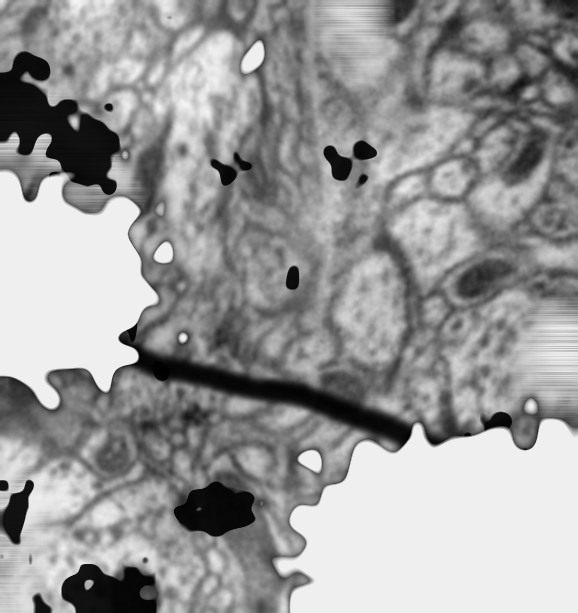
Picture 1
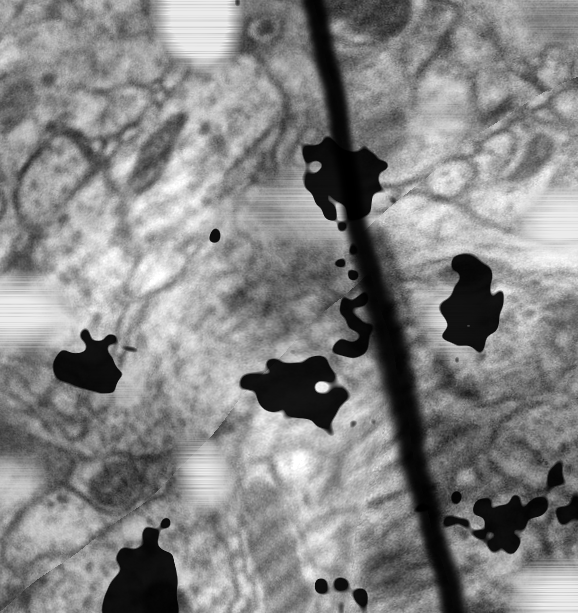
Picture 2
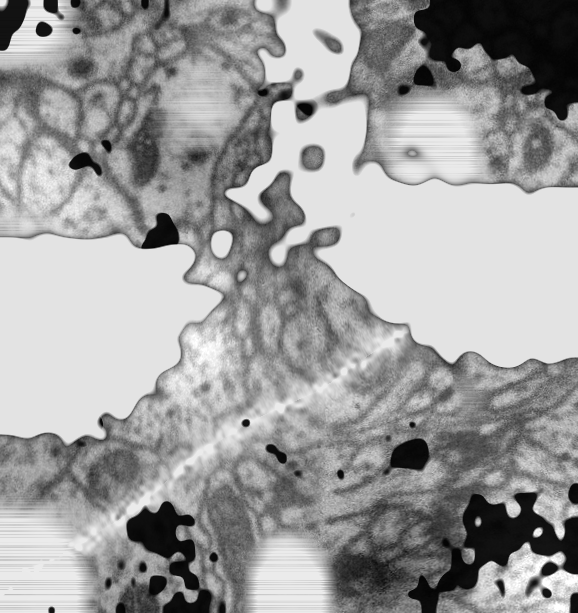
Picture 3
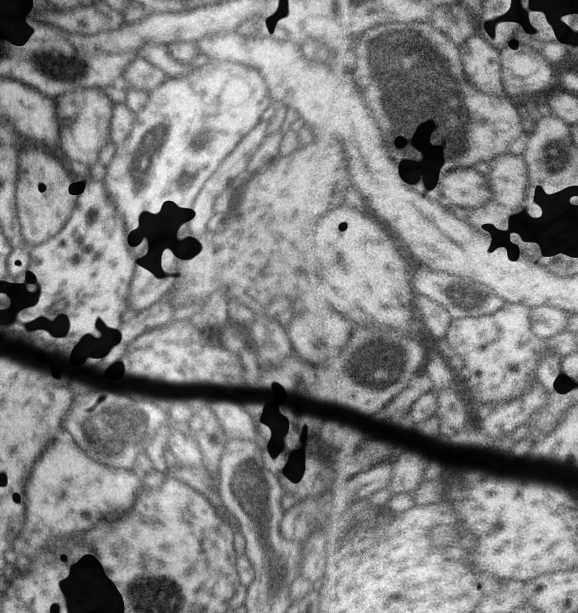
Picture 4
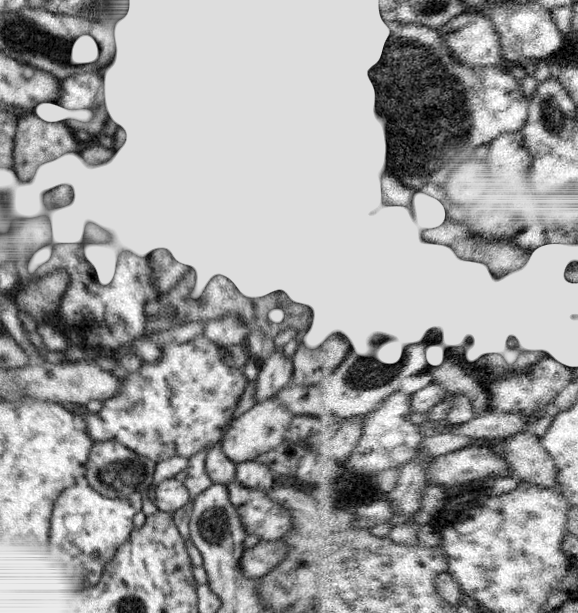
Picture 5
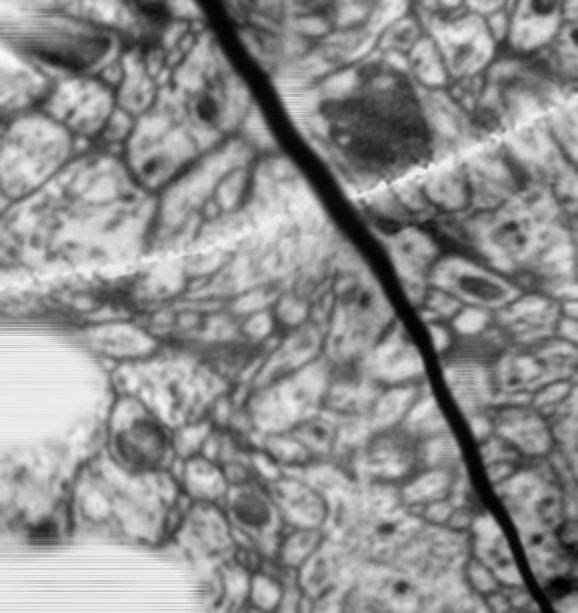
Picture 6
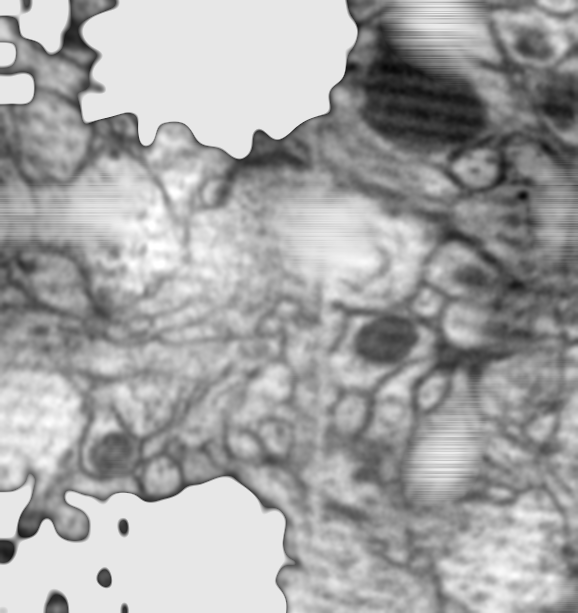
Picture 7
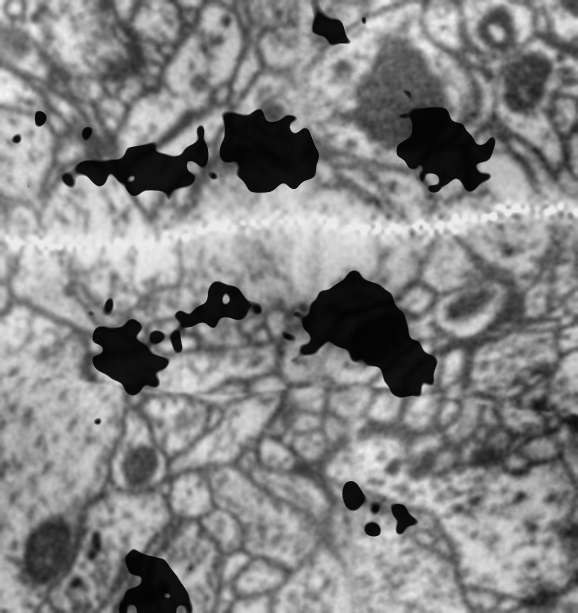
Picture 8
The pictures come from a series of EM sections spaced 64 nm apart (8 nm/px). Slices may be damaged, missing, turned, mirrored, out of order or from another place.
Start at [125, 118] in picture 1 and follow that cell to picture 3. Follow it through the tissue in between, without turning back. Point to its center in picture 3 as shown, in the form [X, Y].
[100, 102]

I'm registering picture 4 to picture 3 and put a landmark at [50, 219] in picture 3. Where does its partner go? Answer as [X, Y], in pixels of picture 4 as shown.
[47, 251]

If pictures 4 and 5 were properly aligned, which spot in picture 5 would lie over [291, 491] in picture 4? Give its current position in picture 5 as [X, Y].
[265, 526]

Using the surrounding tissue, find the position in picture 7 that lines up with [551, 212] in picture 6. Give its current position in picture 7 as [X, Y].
[549, 186]

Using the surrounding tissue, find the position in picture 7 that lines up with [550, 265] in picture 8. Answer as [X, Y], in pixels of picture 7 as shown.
[563, 264]

